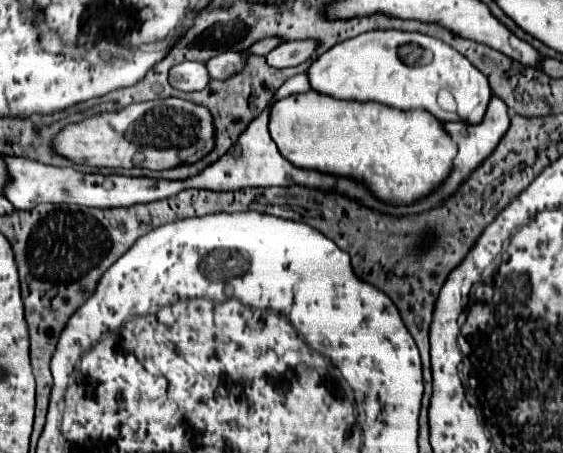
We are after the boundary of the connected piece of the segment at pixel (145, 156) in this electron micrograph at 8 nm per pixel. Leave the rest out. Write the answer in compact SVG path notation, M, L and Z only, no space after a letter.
M161 98L129 104L119 112L109 112L63 128L55 142L55 152L73 164L87 168L147 168L169 170L195 164L215 148L215 126L211 112L181 98Z

